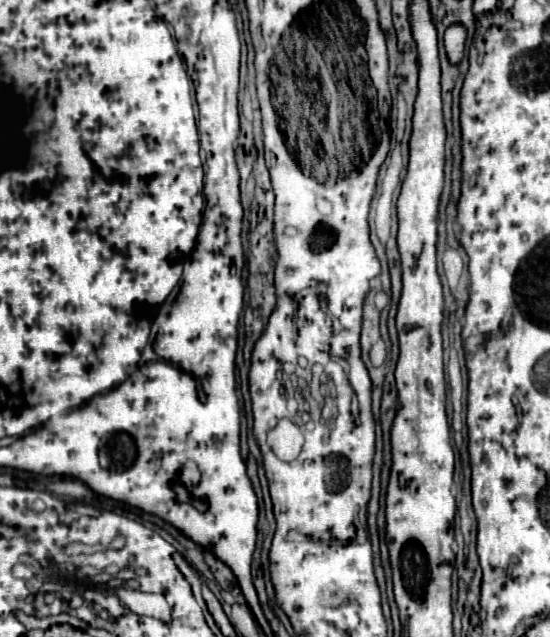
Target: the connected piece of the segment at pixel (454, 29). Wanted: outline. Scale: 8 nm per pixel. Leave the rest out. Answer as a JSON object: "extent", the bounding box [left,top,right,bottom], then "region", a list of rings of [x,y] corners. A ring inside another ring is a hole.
{"extent":[444,26,466,64],"region":[[[450,26],[444,34],[444,44],[446,44],[446,52],[452,64],[458,64],[462,60],[462,52],[464,52],[464,40],[466,40],[466,30],[464,26]]]}

